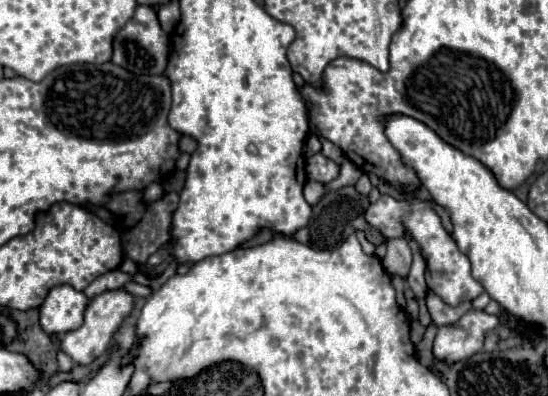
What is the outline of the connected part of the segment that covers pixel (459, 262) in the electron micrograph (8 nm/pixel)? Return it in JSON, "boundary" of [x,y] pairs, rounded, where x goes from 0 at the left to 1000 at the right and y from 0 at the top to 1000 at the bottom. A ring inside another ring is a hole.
{"boundary":[[[695,492],[695,503],[684,518],[673,518],[673,528],[666,533],[666,553],[684,578],[692,578],[706,604],[732,598],[732,593],[739,593],[739,578],[746,578],[746,588],[757,598],[757,609],[765,614],[768,634],[779,649],[779,684],[776,684],[779,725],[790,740],[797,740],[816,770],[830,775],[845,760],[863,760],[867,750],[874,750],[881,740],[881,720],[859,694],[856,654],[834,629],[830,609],[808,578],[805,553],[776,508],[768,508],[761,497],[739,503],[739,508],[721,508],[717,497]]]}

